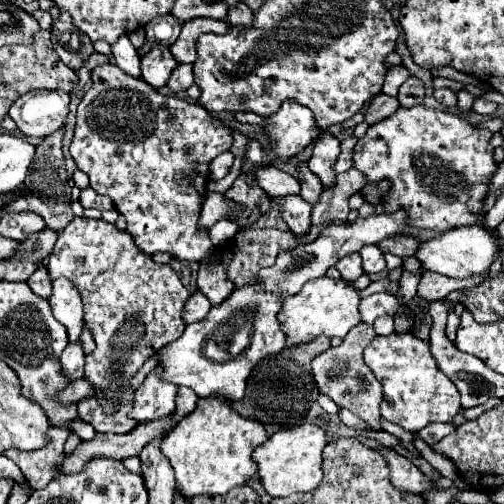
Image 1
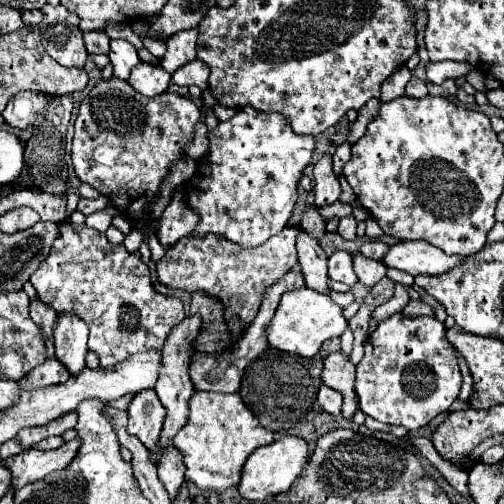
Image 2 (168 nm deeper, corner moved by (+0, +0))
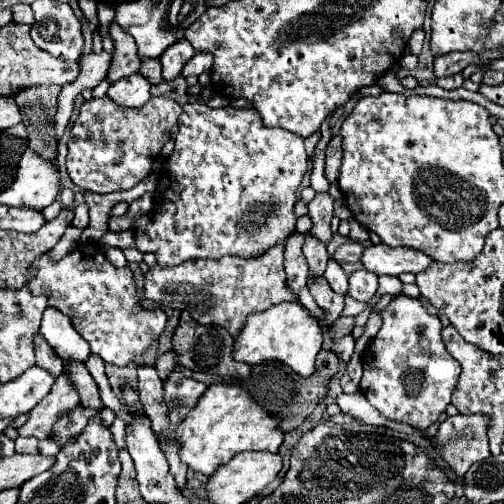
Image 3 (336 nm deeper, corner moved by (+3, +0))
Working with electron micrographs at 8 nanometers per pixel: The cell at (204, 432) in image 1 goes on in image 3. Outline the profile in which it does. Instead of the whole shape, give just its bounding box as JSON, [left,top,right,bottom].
[176,384,282,476]

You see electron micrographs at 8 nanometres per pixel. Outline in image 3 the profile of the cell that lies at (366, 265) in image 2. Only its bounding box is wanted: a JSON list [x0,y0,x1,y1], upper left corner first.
[348,268,378,302]

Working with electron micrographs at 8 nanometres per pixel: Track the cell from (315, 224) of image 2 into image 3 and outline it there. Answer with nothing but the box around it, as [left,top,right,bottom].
[302,232,328,276]

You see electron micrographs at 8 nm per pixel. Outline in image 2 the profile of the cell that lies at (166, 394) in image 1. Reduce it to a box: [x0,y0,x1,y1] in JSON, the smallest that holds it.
[127,390,165,452]

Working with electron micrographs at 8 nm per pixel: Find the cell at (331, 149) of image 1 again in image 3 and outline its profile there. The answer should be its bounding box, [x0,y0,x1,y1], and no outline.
[308,192,334,242]

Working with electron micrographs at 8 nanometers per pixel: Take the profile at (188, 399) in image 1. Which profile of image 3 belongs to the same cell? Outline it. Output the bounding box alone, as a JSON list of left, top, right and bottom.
[154,348,178,382]

